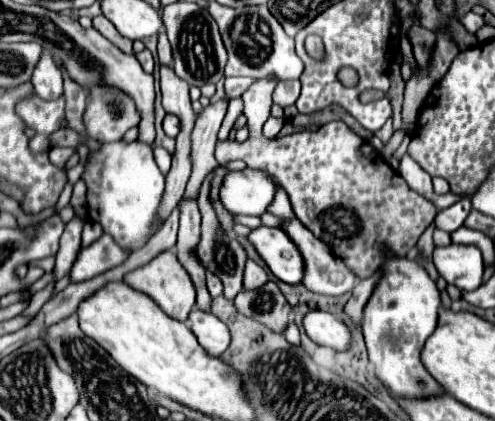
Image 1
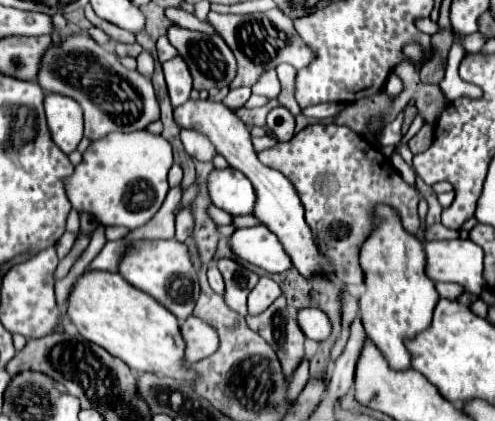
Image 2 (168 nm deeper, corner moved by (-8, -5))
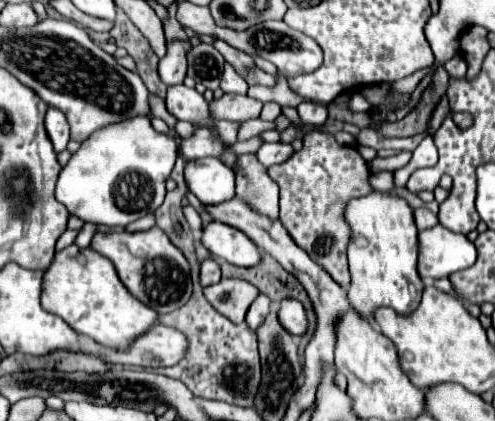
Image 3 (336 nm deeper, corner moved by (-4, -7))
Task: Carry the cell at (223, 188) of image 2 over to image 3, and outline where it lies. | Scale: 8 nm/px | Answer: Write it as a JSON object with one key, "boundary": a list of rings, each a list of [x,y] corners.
{"boundary":[[[218,158],[190,160],[184,168],[184,180],[202,204],[220,204],[234,198],[234,170]]]}

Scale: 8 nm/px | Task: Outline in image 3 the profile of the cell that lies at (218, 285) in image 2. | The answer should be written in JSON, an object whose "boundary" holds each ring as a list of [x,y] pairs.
{"boundary":[[[206,258],[200,262],[200,284],[202,286],[210,286],[220,282],[222,272],[220,272],[220,264],[214,258]]]}

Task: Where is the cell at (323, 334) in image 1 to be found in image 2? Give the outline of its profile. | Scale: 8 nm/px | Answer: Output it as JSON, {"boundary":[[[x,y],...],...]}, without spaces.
{"boundary":[[[304,308],[298,312],[298,324],[302,328],[302,332],[306,334],[306,338],[322,342],[332,334],[332,324],[330,318],[316,308]]]}

